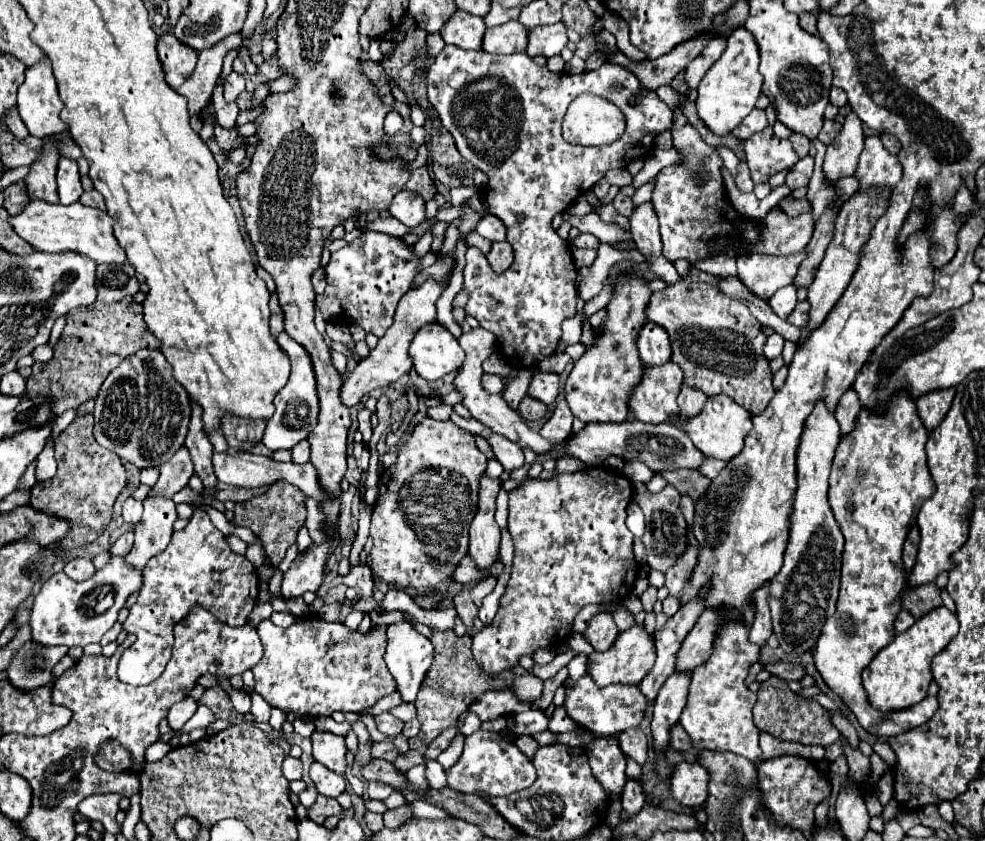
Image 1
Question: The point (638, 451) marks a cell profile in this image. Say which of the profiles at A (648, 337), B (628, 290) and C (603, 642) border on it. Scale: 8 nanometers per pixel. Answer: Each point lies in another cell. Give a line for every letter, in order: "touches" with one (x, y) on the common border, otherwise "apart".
A: apart
B: touches (608, 422)
C: apart

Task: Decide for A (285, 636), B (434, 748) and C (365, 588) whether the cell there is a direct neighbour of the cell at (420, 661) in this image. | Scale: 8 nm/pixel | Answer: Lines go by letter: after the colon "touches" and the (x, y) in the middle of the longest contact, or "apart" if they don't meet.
A: touches (385, 661)
B: apart
C: apart

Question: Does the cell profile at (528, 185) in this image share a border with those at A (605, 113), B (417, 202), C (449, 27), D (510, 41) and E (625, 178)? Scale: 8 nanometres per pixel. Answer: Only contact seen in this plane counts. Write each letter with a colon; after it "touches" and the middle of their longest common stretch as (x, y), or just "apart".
A: touches (609, 102)
B: apart
C: touches (462, 48)
D: touches (501, 54)
E: touches (614, 169)

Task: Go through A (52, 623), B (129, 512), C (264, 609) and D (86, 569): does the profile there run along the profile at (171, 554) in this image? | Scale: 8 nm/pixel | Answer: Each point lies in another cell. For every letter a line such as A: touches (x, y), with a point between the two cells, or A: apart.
A: touches (142, 580)
B: apart
C: touches (250, 612)
D: apart

